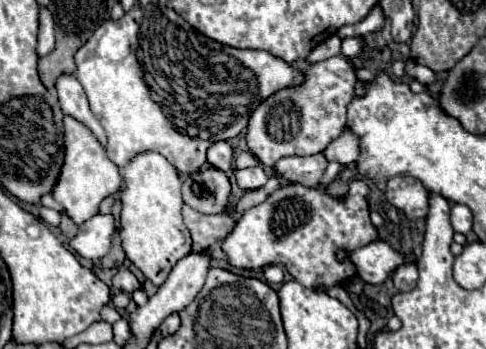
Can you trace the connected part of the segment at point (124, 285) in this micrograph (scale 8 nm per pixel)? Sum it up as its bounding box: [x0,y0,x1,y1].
[112,268,142,294]

